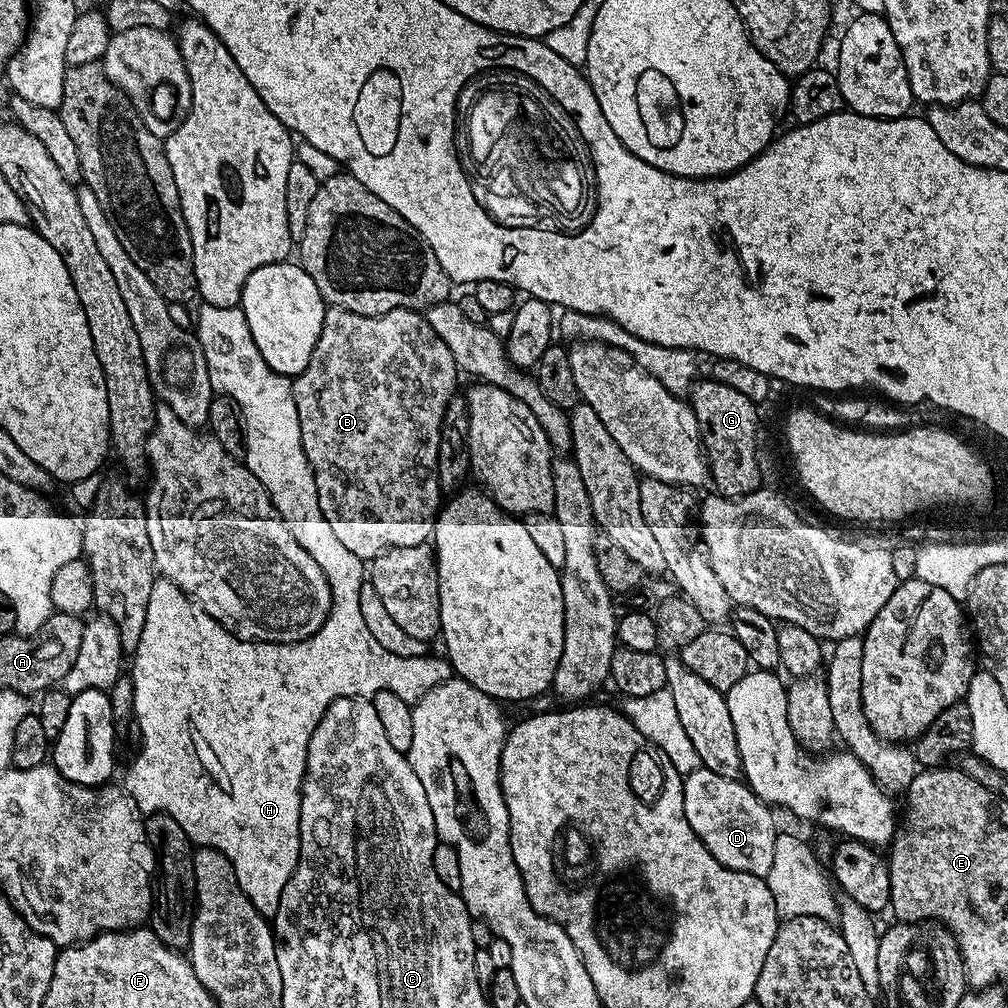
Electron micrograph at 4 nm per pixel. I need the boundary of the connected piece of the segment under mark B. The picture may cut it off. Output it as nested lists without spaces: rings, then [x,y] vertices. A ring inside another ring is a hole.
[[[329,307],[324,314],[322,334],[314,346],[314,354],[310,354],[310,362],[306,362],[306,370],[292,380],[294,406],[298,406],[298,426],[302,430],[302,450],[312,467],[318,490],[318,506],[322,506],[322,514],[326,522],[334,530],[334,535],[348,549],[365,562],[371,562],[391,548],[409,548],[429,543],[436,531],[436,517],[442,507],[442,489],[436,477],[438,466],[438,438],[442,430],[442,418],[446,414],[446,406],[457,395],[456,376],[458,369],[454,362],[454,354],[446,347],[446,342],[434,334],[427,319],[419,311],[410,308],[390,310],[381,316],[363,316],[348,312],[344,308]]]

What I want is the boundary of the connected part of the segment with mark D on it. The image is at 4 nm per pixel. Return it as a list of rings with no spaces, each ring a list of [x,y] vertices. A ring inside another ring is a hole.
[[[701,766],[684,781],[684,817],[690,822],[690,830],[722,862],[722,866],[746,874],[767,877],[774,863],[774,846],[778,843],[773,809],[752,793],[743,779],[722,778],[714,770]]]

